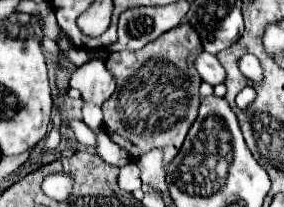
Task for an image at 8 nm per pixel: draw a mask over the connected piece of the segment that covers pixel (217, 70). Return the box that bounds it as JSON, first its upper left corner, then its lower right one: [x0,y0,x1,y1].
[194,51,226,85]

